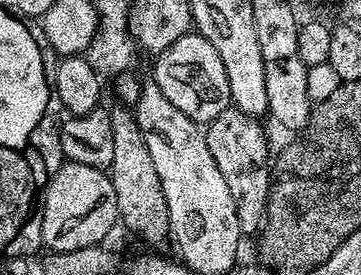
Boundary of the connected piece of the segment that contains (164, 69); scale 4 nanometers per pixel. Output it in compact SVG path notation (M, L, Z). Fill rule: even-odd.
M193 30L188 32L174 46L170 46L165 52L155 57L156 76L154 82L186 114L197 124L207 126L222 110L226 110L232 104L230 94L230 82L226 82L226 66L222 66L222 58L218 58L218 50L206 42L206 38Z

